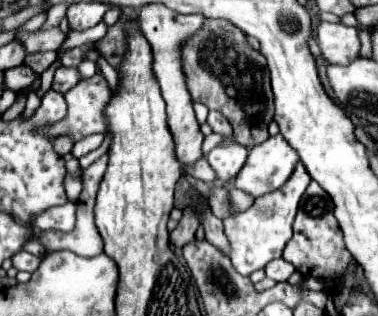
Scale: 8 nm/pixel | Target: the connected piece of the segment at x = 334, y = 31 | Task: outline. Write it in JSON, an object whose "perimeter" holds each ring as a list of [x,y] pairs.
{"perimeter":[[[320,22],[316,30],[316,42],[320,46],[322,58],[330,64],[346,66],[354,58],[358,58],[360,40],[358,30],[344,24],[328,24]]]}

